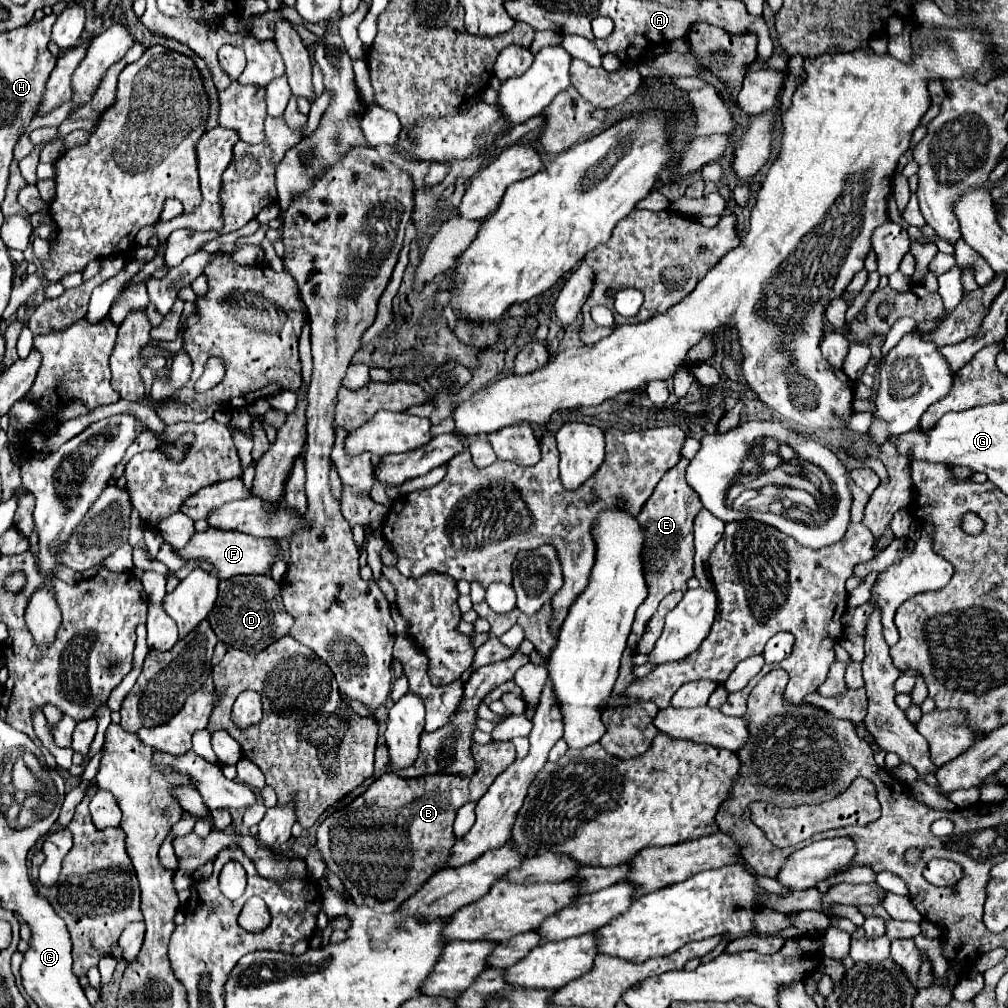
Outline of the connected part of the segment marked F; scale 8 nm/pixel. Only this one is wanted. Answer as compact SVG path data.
M207 529L203 533L195 533L189 545L177 551L183 559L209 559L213 567L219 571L219 579L229 579L235 575L269 575L273 563L281 555L281 545L277 539L259 539L241 531L223 531L223 529Z

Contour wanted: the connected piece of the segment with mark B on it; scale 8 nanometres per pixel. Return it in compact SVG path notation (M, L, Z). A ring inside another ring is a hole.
M493 741L489 745L473 743L471 753L477 763L477 771L471 777L435 773L403 779L395 773L383 773L365 793L341 809L341 817L333 813L319 823L317 845L327 867L351 891L355 903L369 905L375 911L393 911L451 859L451 849L455 845L453 821L457 811L469 801L479 801L493 779L515 761L515 747L511 741ZM401 853L409 853L411 857L409 867L403 869L403 883Z

